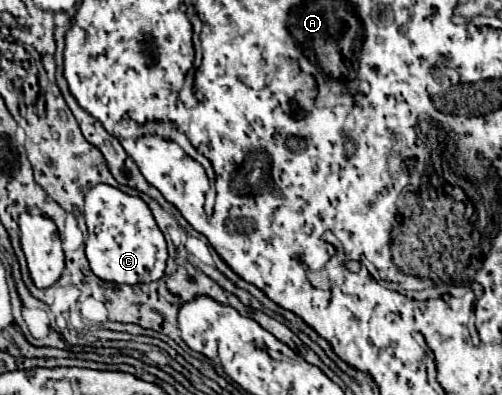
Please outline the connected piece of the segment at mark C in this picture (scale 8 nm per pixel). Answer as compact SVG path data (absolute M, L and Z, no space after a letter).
M100 183L90 189L84 200L84 219L87 227L85 255L94 275L114 283L150 283L162 277L168 249L162 231L158 229L148 205L118 187Z

